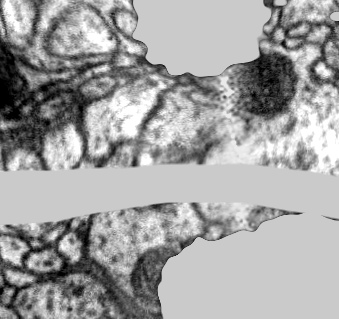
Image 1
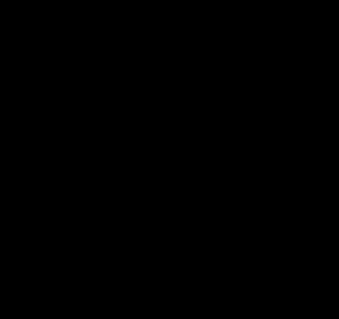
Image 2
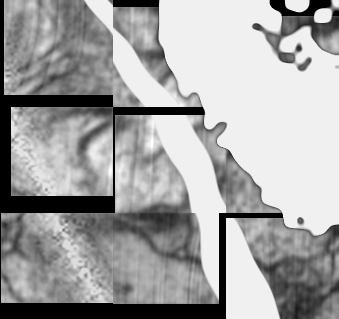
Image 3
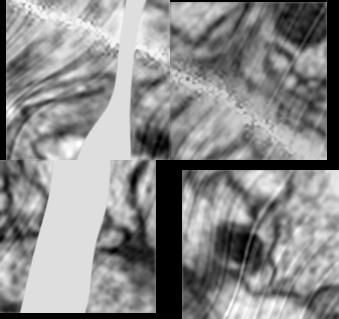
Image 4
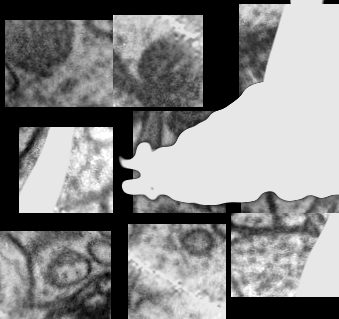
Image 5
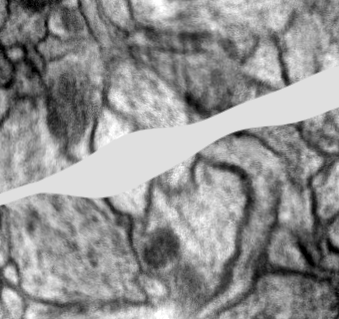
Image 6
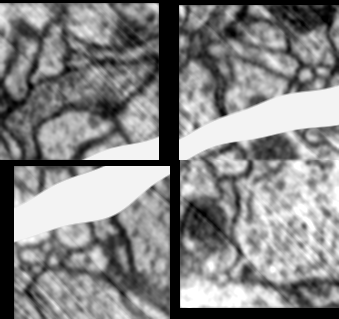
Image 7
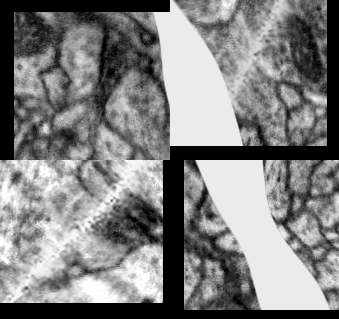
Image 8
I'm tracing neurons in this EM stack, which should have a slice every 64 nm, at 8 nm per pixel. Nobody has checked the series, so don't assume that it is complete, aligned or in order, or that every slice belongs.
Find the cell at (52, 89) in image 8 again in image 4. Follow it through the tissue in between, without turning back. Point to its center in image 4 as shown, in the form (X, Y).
(278, 63)

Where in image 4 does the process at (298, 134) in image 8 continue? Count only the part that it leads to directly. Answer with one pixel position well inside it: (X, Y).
(11, 115)

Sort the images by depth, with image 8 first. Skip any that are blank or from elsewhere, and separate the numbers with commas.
8, 3, 4, 7, 6, 5, 1

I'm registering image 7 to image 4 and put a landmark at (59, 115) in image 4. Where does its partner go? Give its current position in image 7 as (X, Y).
(56, 96)

